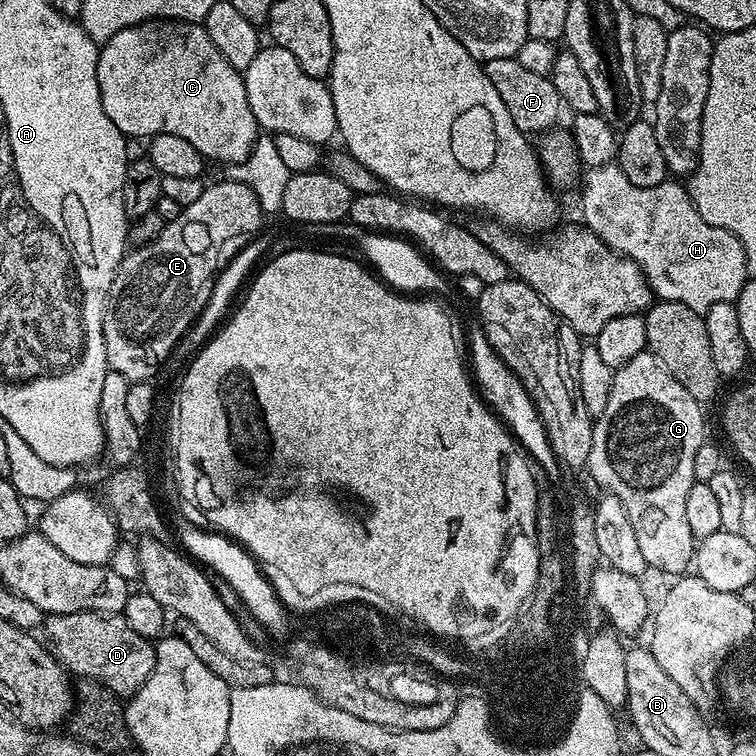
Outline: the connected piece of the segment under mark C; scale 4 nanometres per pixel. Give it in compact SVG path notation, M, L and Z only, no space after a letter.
M149 22L135 24L126 30L118 30L118 34L114 34L114 38L103 41L99 54L98 90L102 98L102 110L106 110L106 118L110 118L110 122L114 122L114 126L118 126L118 130L125 138L133 138L132 136L151 138L158 134L175 134L176 137L183 138L185 142L190 142L190 146L194 146L194 150L198 150L204 155L205 161L217 160L218 163L224 164L223 166L241 163L251 154L258 137L258 125L248 101L243 75L237 68L230 66L230 62L226 62L226 58L222 58L222 54L218 54L218 46L214 46L214 42L210 42L210 34L206 34L206 30L199 23Z

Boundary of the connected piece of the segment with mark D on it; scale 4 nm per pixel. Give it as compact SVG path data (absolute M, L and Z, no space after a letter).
M103 612L48 614L42 625L43 632L43 639L52 655L73 677L98 682L115 696L131 697L154 670L156 644L130 630L130 622L126 622L123 615Z

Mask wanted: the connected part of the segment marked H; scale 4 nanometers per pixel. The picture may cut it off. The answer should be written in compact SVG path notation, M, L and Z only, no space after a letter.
M613 162L601 168L587 169L583 173L579 192L583 227L589 228L607 248L633 260L644 271L648 285L659 299L682 302L682 306L690 306L690 310L703 314L718 302L736 301L742 286L750 279L742 242L738 242L734 233L710 226L706 218L698 214L683 183L669 178L658 186L639 188L626 178L626 174L622 174L620 165Z

